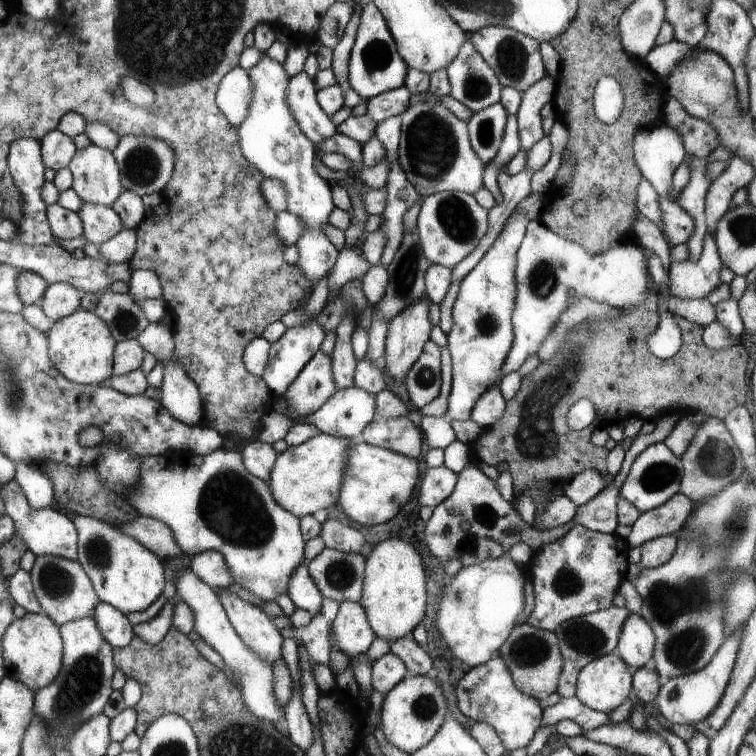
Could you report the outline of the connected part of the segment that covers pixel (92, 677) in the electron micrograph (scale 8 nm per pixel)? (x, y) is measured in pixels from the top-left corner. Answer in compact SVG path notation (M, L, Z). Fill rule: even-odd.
M93 614L61 624L59 632L63 636L61 674L55 678L55 682L45 686L43 690L33 692L35 694L33 714L49 720L49 726L53 728L57 738L65 736L71 730L77 730L79 724L87 722L87 718L93 718L95 714L103 714L103 708L109 702L109 696L113 694L111 680L117 670L113 662L115 650L103 638Z

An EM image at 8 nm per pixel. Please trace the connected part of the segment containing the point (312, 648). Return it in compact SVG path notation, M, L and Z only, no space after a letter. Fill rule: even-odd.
M323 598L319 612L313 614L311 622L303 628L285 628L279 630L279 634L283 634L283 638L291 638L291 640L299 640L303 642L305 650L307 650L307 660L311 666L311 674L313 674L313 666L329 666L331 670L331 652L333 652L333 644L331 644L331 622L335 620L339 610L339 602L331 600L331 598Z

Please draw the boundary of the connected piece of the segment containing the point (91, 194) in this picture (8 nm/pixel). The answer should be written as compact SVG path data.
M95 144L83 148L83 150L75 150L71 162L67 164L67 168L73 174L73 190L77 192L77 196L85 202L85 204L97 204L97 206L107 206L111 208L115 204L115 200L121 196L123 192L123 184L121 184L121 168L115 162L115 154L109 150L103 150Z

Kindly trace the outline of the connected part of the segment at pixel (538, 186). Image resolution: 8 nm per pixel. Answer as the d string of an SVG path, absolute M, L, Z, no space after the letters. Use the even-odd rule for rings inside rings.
M559 118L555 120L555 124L551 126L551 132L547 134L547 138L551 140L551 158L549 162L539 170L535 172L535 176L531 178L531 192L529 194L545 194L551 186L551 180L563 160L563 152L567 150L567 140L569 140L569 128L565 126L565 122L561 122Z

